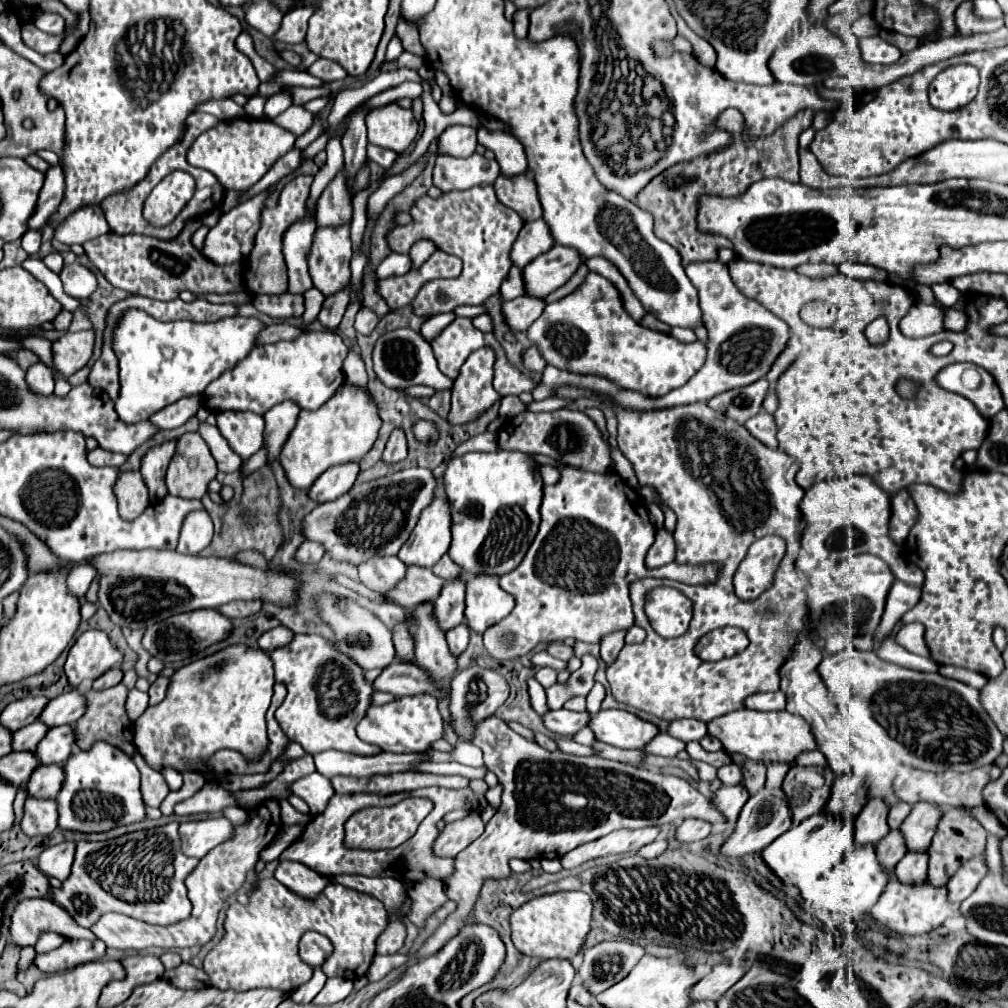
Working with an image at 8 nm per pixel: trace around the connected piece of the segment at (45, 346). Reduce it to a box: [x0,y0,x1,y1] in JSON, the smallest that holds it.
[17,336,53,368]

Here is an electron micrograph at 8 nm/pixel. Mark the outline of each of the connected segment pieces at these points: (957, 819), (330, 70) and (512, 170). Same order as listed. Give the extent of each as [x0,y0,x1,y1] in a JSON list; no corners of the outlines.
[[928,807,986,885],[308,59,348,81],[478,127,528,177]]

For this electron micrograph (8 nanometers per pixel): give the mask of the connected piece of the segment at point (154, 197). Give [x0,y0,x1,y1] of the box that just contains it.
[144,171,194,227]

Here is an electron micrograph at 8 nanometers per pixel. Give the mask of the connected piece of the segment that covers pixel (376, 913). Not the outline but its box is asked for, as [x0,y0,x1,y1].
[204,879,388,993]

